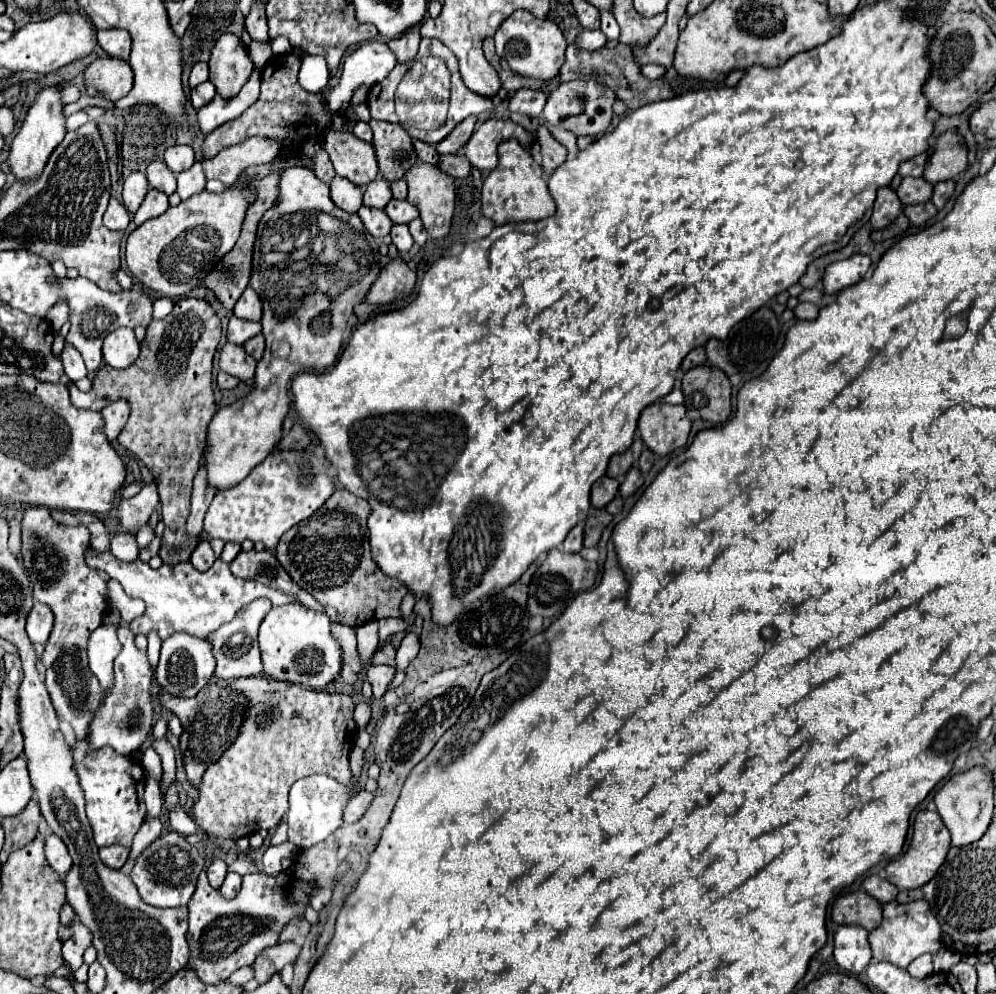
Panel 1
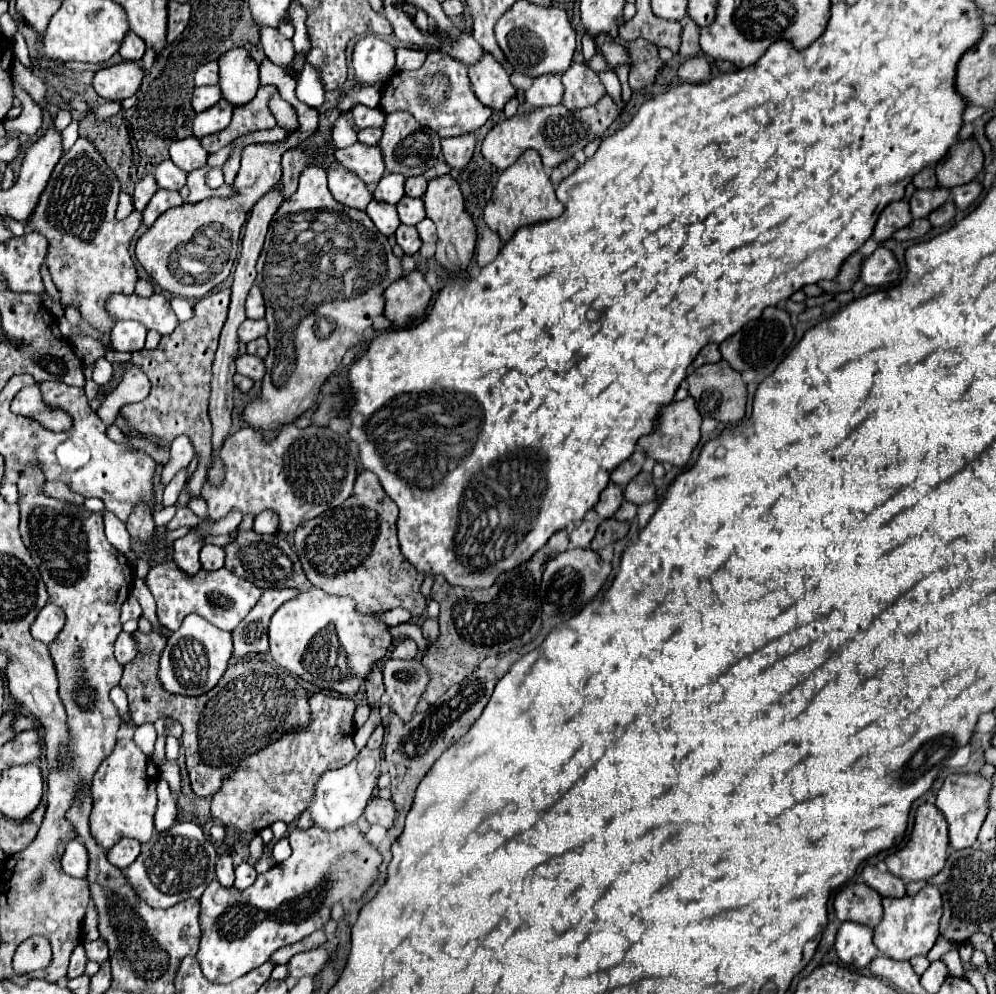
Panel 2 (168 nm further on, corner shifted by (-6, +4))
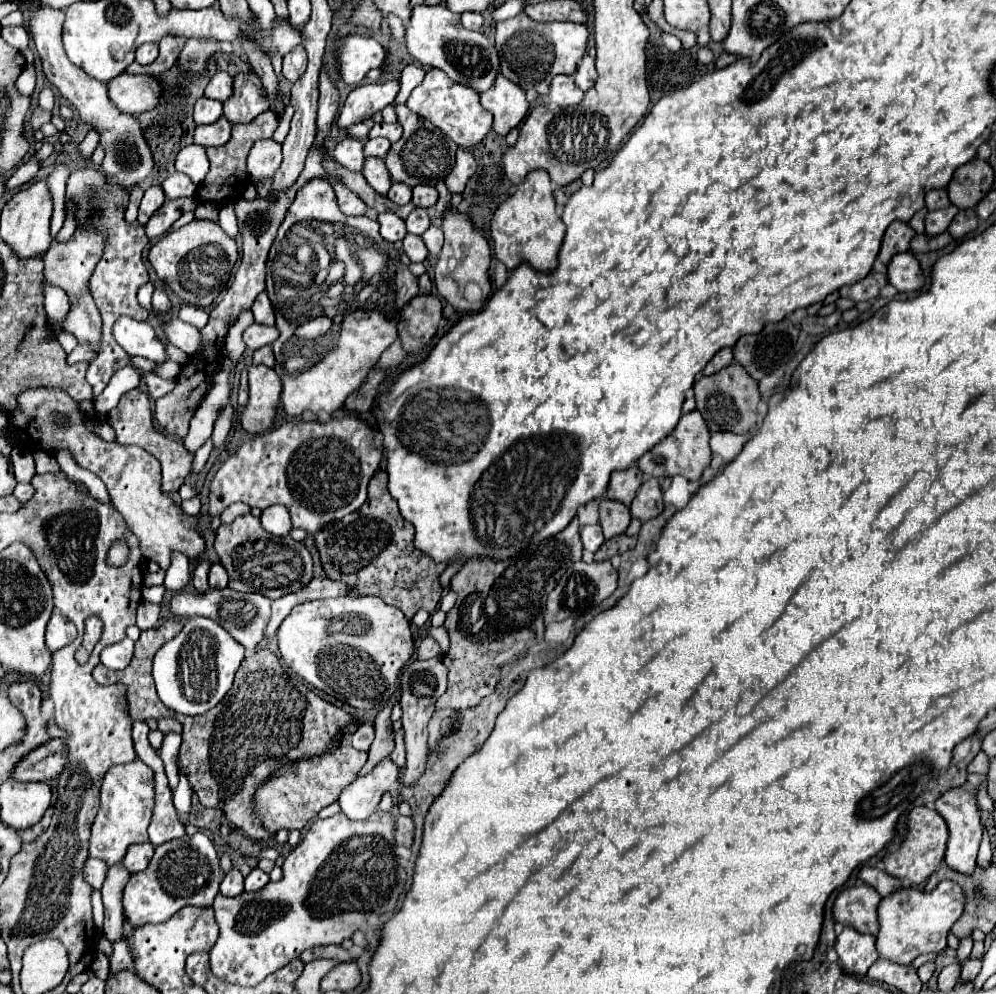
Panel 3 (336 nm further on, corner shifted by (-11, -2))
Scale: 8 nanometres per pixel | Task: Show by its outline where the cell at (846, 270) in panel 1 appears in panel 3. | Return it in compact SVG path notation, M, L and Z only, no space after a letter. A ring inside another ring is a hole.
M899 253L887 267L889 283L899 291L917 291L925 285L919 261L911 253Z

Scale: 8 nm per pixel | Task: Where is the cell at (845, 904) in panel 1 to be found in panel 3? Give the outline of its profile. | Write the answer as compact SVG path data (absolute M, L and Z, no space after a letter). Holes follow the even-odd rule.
M855 885L843 889L833 905L835 921L857 929L859 933L875 935L879 929L877 923L877 905L881 897L871 885Z

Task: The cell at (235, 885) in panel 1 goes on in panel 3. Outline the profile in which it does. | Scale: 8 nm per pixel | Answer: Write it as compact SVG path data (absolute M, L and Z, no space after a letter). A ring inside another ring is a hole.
M255 867L247 877L245 877L245 891L259 891L269 883L269 875L263 873L259 867Z

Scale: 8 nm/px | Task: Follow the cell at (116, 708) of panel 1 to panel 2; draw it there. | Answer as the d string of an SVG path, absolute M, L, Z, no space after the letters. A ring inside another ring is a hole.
M122 631L116 639L114 653L116 653L116 659L120 665L126 665L128 661L132 661L134 655L138 655L138 643L134 643L134 635Z

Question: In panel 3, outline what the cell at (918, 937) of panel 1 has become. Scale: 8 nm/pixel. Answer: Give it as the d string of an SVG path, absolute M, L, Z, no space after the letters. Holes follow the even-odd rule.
M941 881L933 891L925 893L915 887L903 887L891 893L891 897L881 899L879 933L877 933L877 953L893 963L911 963L923 953L939 953L947 947L947 933L953 923L961 917L965 905L963 889L953 881Z

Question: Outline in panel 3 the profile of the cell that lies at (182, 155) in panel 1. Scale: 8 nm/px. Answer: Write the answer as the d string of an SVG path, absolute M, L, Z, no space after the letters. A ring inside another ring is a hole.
M199 145L183 147L177 155L175 169L185 173L195 185L199 185L205 179L205 175L209 173L209 161L207 161L205 149Z

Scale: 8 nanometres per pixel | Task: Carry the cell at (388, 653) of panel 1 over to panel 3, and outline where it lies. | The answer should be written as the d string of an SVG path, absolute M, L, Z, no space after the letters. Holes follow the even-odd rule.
M425 637L417 649L417 659L425 661L425 659L431 659L431 657L437 657L441 651L439 651L439 643L433 639L433 637Z

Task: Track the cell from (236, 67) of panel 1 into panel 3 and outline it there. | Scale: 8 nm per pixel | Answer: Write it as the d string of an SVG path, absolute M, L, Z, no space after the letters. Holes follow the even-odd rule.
M239 73L235 77L235 93L223 103L225 117L231 125L251 123L257 115L269 109L267 93L255 73Z

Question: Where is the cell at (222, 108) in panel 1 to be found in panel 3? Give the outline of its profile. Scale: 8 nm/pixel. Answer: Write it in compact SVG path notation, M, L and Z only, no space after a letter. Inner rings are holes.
M221 117L213 125L199 125L193 135L193 143L201 147L221 147L229 141L231 137L231 125Z

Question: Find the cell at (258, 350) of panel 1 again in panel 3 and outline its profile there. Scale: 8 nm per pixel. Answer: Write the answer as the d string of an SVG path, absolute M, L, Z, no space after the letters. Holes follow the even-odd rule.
M261 347L259 351L255 351L255 355L253 355L253 365L273 367L273 365L275 365L275 359L273 359L273 351L271 351L271 347Z

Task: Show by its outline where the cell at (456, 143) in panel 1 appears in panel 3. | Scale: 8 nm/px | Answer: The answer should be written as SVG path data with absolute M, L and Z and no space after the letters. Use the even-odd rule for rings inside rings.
M459 149L457 151L457 163L453 167L453 171L449 173L449 177L445 179L445 185L449 189L449 193L463 193L469 177L475 173L475 159L469 151Z

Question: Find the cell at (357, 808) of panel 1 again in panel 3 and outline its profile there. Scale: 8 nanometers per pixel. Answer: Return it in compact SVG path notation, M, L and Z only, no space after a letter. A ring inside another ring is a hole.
M395 815L395 839L399 845L403 847L411 847L413 845L413 835L415 835L415 823L411 817L403 817L403 815Z

